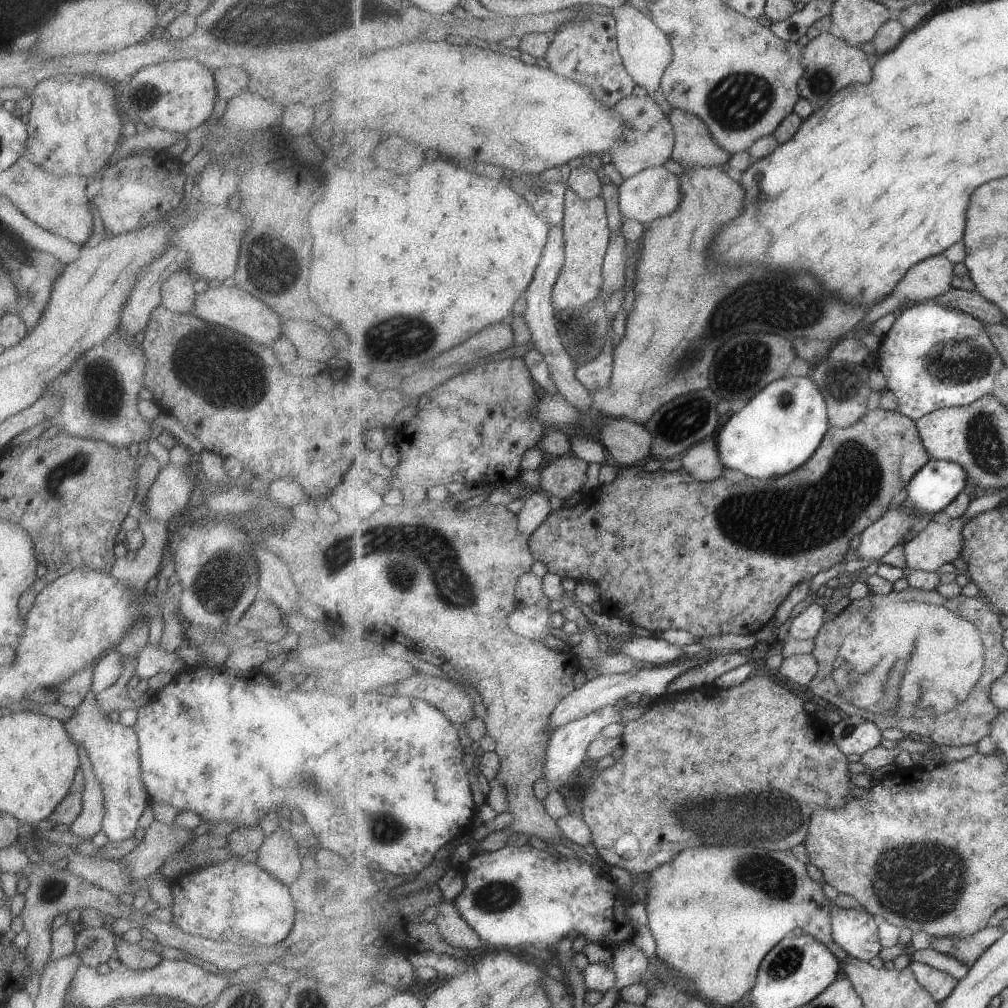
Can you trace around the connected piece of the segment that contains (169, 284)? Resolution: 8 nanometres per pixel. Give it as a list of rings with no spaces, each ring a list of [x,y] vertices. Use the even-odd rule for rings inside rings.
[[[188,268],[175,271],[162,282],[161,306],[176,314],[193,314],[196,279]]]

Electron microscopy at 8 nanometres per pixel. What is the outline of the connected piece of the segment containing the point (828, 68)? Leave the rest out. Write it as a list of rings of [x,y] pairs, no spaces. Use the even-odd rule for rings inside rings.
[[[826,33],[812,40],[804,48],[805,77],[800,82],[801,98],[810,99],[812,104],[822,108],[839,90],[851,84],[870,84],[874,78],[874,66],[862,48],[852,46],[845,38]]]

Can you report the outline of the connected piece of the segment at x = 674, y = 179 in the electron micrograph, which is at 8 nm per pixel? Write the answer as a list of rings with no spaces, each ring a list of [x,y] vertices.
[[[665,165],[649,167],[642,172],[624,179],[620,186],[621,210],[626,218],[636,220],[642,225],[651,225],[658,218],[674,214],[682,206],[684,186],[682,178]]]

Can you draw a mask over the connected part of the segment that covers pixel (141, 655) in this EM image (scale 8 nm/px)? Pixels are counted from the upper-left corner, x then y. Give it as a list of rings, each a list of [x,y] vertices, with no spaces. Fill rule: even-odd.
[[[146,642],[146,646],[138,652],[136,662],[136,676],[140,680],[150,680],[160,672],[172,672],[175,675],[187,669],[184,660],[176,654],[176,651],[168,652],[160,644],[152,646],[150,642]]]

